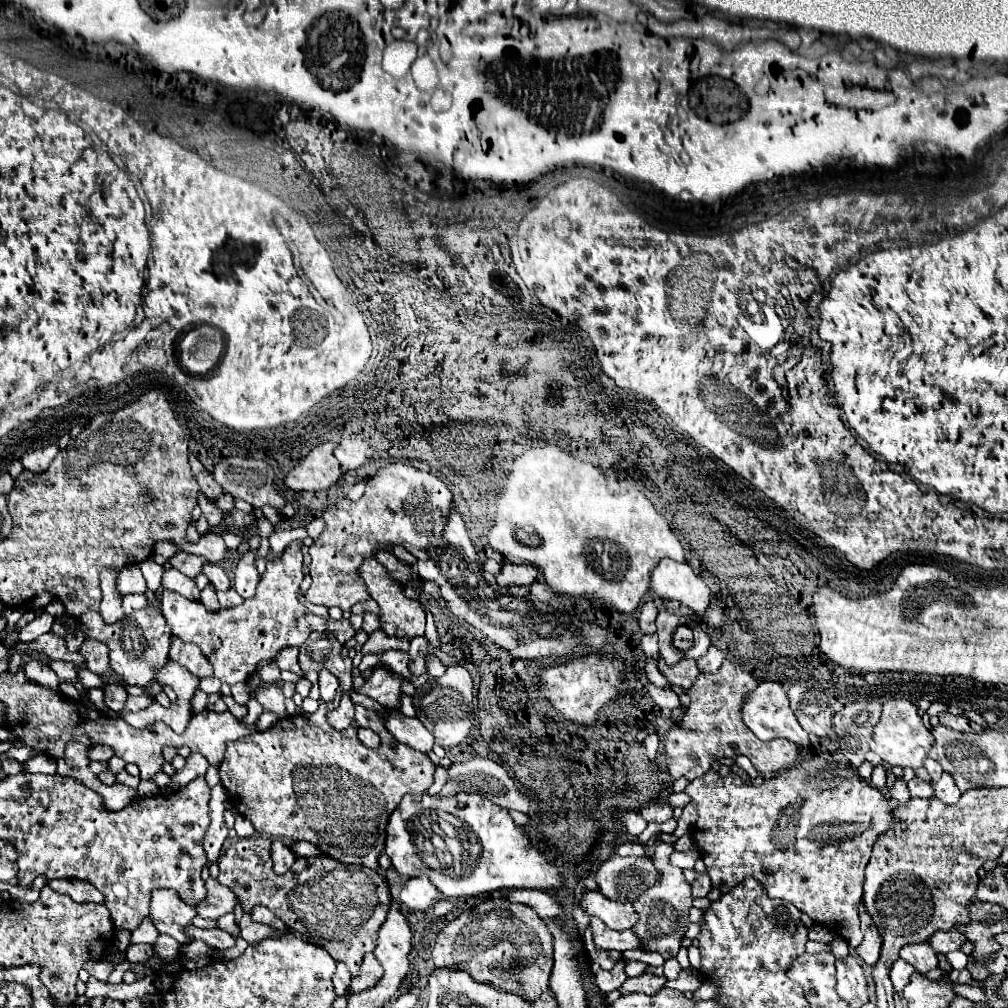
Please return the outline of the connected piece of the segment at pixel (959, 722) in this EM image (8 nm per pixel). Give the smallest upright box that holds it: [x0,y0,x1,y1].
[938,713,982,733]

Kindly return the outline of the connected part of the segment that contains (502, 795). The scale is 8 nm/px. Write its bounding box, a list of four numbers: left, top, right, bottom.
[438,757,532,813]

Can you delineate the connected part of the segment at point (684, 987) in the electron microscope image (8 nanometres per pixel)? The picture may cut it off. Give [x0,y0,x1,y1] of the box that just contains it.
[666,969,702,993]

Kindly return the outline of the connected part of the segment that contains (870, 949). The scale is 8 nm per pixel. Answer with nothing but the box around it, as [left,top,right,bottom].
[856,905,882,965]

